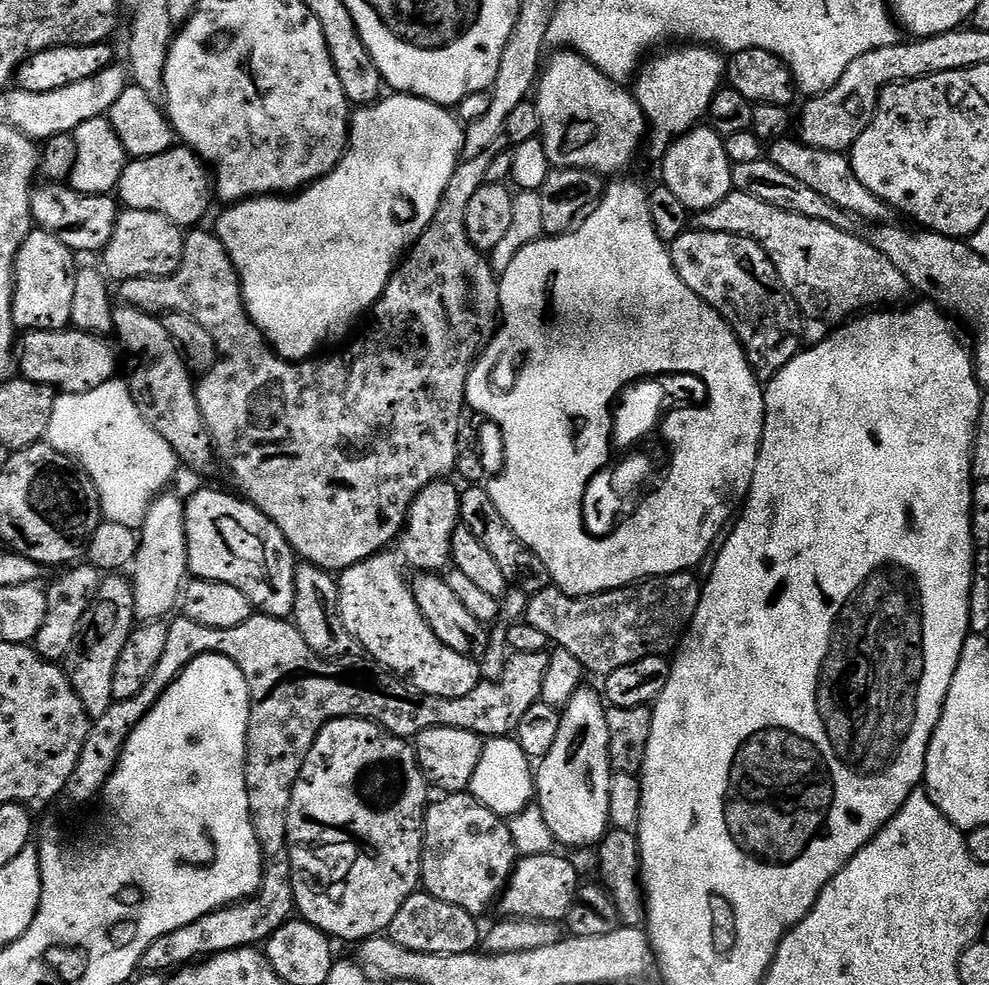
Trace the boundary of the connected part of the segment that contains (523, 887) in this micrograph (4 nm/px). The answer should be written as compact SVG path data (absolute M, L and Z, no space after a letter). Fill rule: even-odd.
M549 854L546 856L525 856L517 859L516 869L512 871L512 877L508 879L508 885L500 893L498 901L499 915L504 918L530 918L531 920L554 920L563 921L571 909L572 904L577 902L577 891L581 887L582 880L576 873L576 868L564 856Z

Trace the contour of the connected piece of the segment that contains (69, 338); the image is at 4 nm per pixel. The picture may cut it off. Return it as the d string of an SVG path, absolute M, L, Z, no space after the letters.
M75 330L25 331L18 340L19 375L30 382L47 384L61 393L89 392L117 375L116 352L108 342L99 336Z

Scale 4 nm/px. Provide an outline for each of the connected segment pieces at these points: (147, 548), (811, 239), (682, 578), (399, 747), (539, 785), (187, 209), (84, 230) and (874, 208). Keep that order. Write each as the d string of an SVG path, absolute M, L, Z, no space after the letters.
M163 493L153 500L144 523L140 527L139 552L132 567L135 614L140 623L137 623L136 627L132 629L130 638L126 638L126 646L122 646L122 654L118 654L118 662L114 666L114 700L134 698L134 694L138 694L138 690L142 690L142 686L146 686L154 666L158 666L158 661L166 651L168 624L156 619L164 617L175 604L177 607L185 583L184 578L187 579L188 576L185 503L182 498L180 500L170 493Z
M734 190L729 196L722 198L722 202L718 202L718 206L710 206L710 210L702 210L701 212L695 213L694 224L701 232L725 232L726 234L734 234L735 236L748 236L754 242L758 242L762 246L762 250L766 250L770 262L774 262L774 270L778 270L778 278L782 278L782 286L786 286L786 290L792 295L792 299L795 300L797 306L800 307L801 313L805 317L813 316L816 320L829 320L832 326L839 325L841 322L847 321L849 318L855 317L865 310L875 309L877 306L899 305L901 303L899 300L907 292L910 292L908 279L902 274L902 270L898 270L898 266L894 266L894 262L890 262L890 258L886 258L886 254L882 254L874 246L870 246L867 239L861 238L854 232L838 230L838 226L830 226L821 220L806 218L802 214L787 212L778 206L770 206L770 202L762 202L762 198L754 198L754 194L746 194L745 192L737 192Z
M689 570L669 576L654 576L627 588L611 588L608 592L599 592L593 596L570 596L560 588L549 586L527 597L528 609L525 610L523 619L530 626L542 630L542 634L546 634L546 638L556 648L574 654L574 658L582 662L585 673L592 675L593 672L597 678L603 678L614 670L619 670L621 666L638 662L638 658L675 653L698 610L702 580L696 575L695 571Z
M344 716L341 720L332 720L316 735L316 741L306 754L306 762L302 766L302 774L292 791L288 807L288 857L292 867L292 889L296 899L295 911L307 924L312 924L322 930L333 941L356 940L363 942L387 933L390 922L394 922L394 914L410 898L413 892L421 887L420 859L424 845L424 814L430 803L430 785L425 780L418 766L415 747L405 737L395 736L381 724L372 720L359 720L357 716Z
M581 686L574 698L562 709L558 738L554 738L554 746L539 761L534 772L536 782L535 799L546 814L546 826L550 826L552 839L557 845L565 844L568 848L588 848L599 845L604 835L610 830L608 815L610 814L610 782L614 775L612 763L608 757L610 746L610 730L606 726L608 708L599 691L591 692L588 686Z
M173 146L162 154L129 159L122 170L118 200L125 209L146 210L170 218L181 229L192 230L214 201L214 176L191 148Z
M44 182L32 193L32 223L39 231L54 234L73 253L103 253L114 234L118 204L111 195L82 194L64 182Z
M785 138L771 141L766 156L774 162L774 166L778 166L778 170L786 170L786 174L798 178L798 182L810 186L810 190L818 190L822 198L846 210L851 216L864 222L884 222L889 219L890 209L887 202L866 190L862 182L858 182L858 174L854 174L851 159L845 153L818 150L799 138Z

